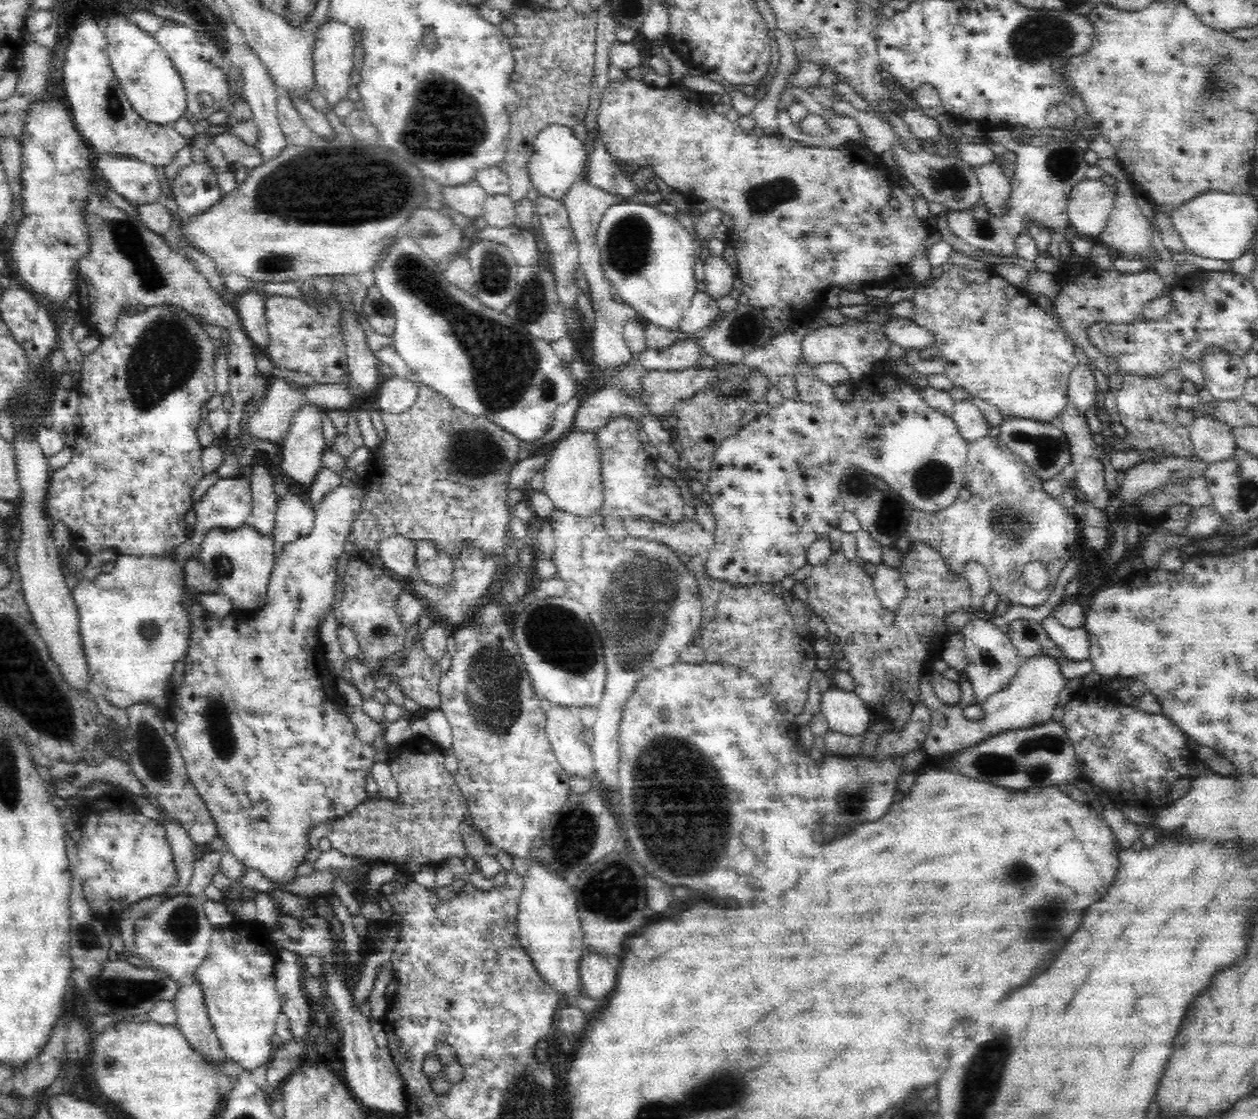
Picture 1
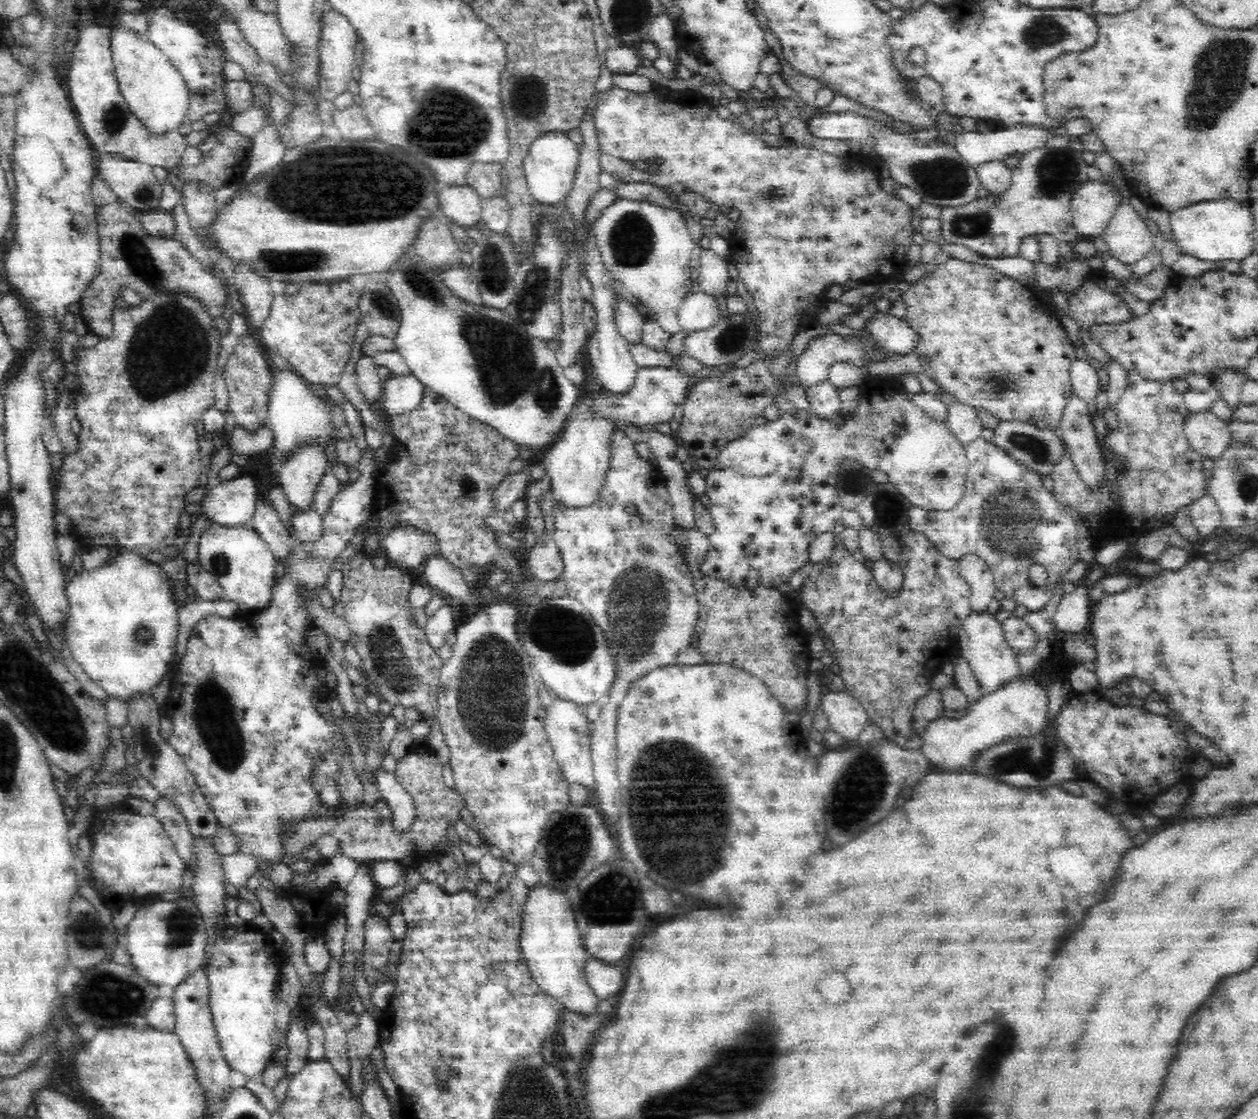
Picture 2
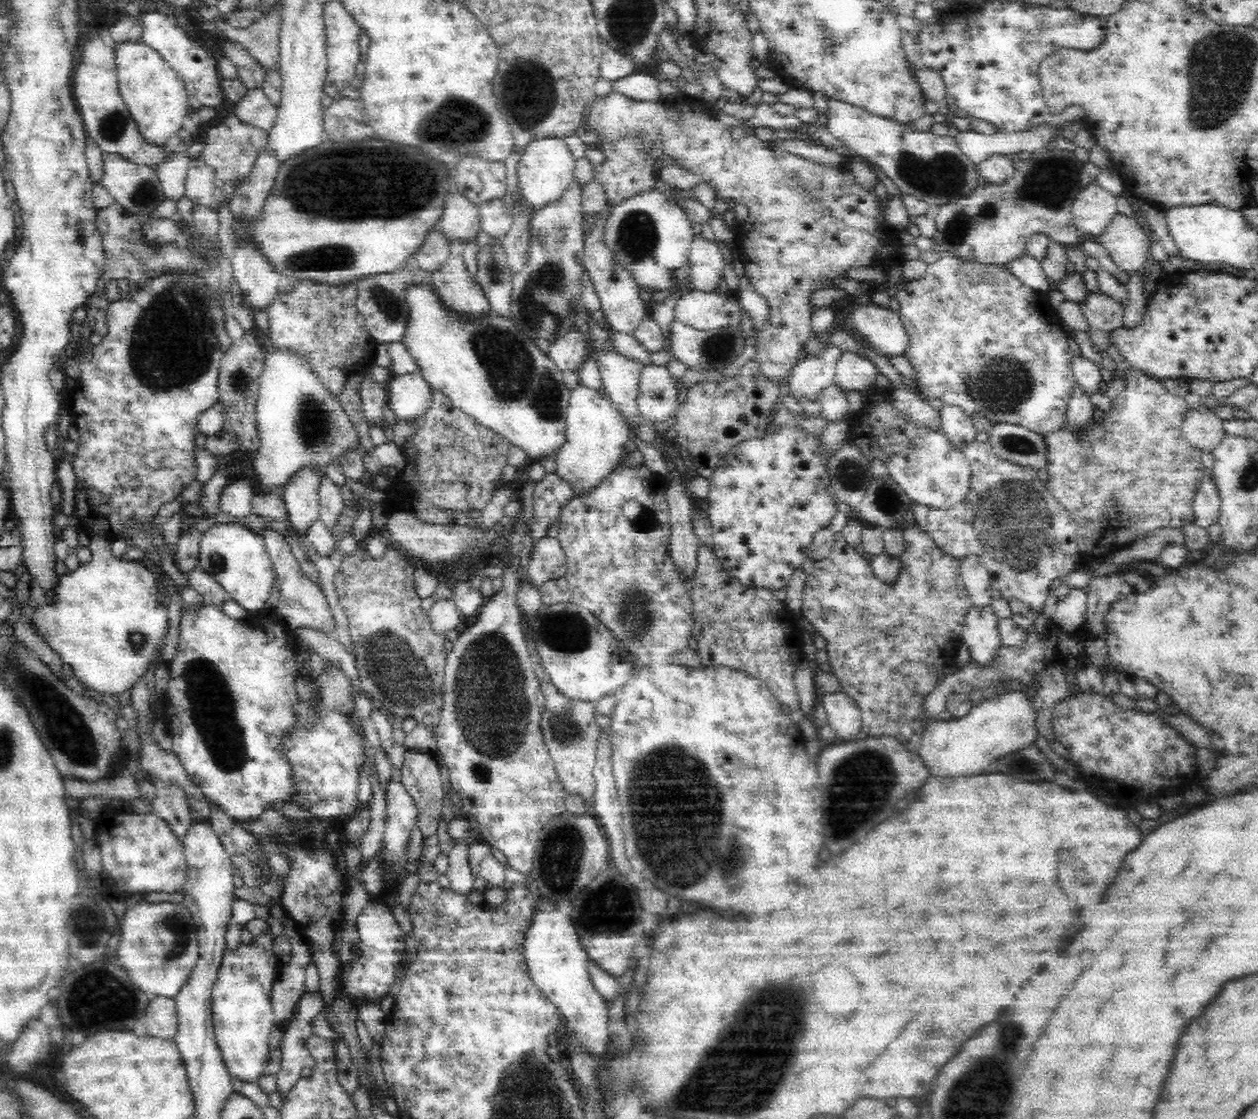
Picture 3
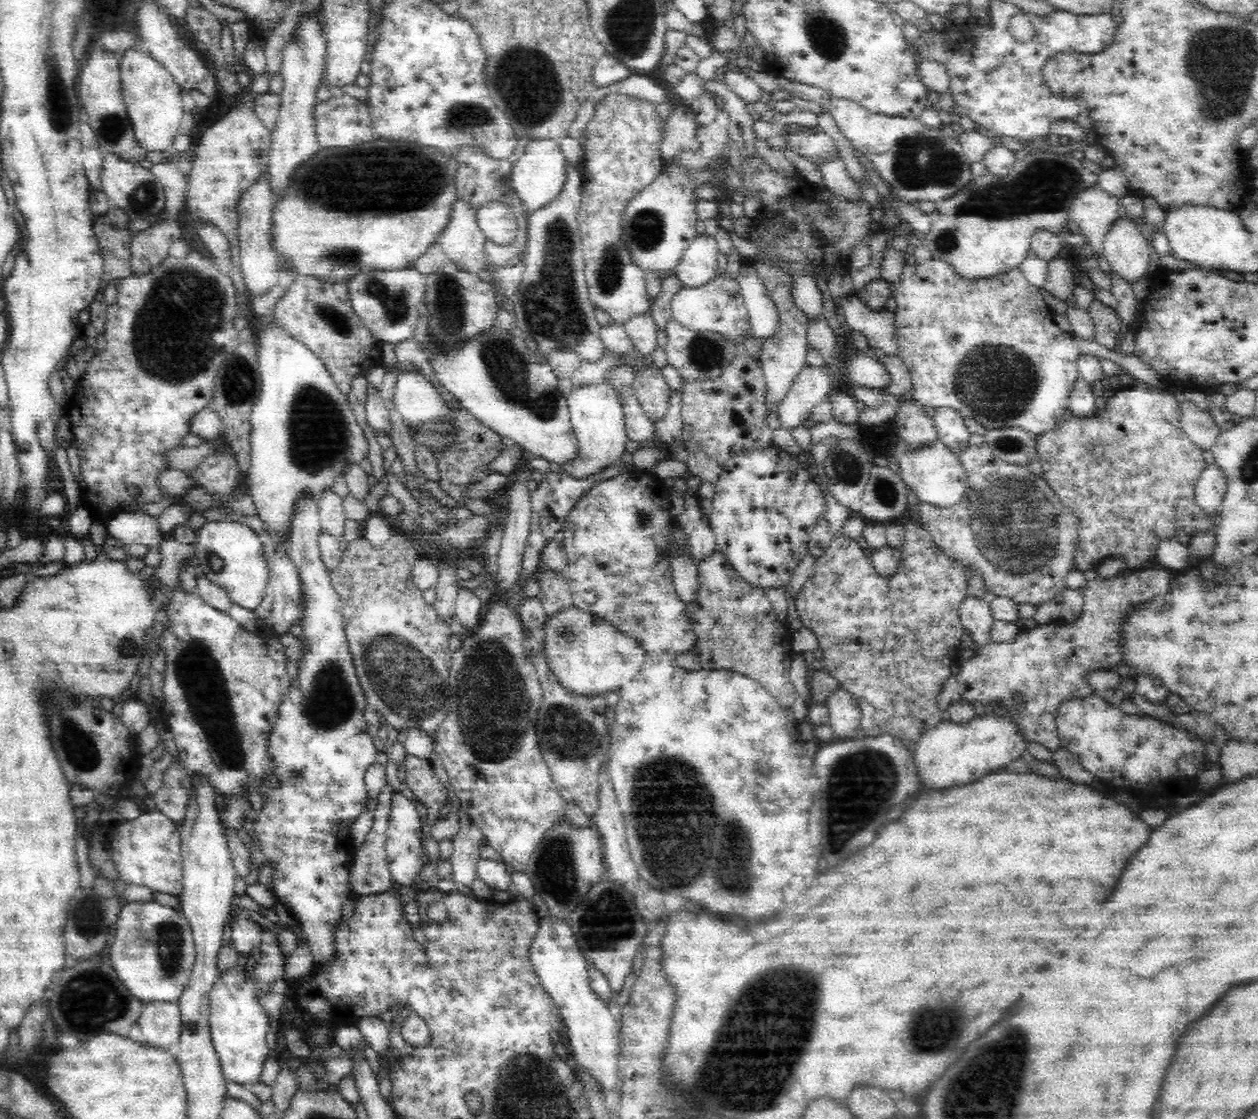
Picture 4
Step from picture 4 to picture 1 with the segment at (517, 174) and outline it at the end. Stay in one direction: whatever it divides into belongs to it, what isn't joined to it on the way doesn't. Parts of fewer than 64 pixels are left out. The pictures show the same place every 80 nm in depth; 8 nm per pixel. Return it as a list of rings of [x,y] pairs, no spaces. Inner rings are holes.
[[[554,125],[540,131],[530,148],[526,170],[532,188],[538,197],[562,201],[584,164],[584,149],[580,139],[575,137],[571,128]]]

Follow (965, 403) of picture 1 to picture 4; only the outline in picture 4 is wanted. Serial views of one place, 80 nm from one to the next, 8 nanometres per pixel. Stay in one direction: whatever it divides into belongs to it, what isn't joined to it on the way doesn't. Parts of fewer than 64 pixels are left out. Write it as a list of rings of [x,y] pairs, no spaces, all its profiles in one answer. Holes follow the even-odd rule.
[[[938,407],[929,418],[938,442],[950,453],[959,455],[967,448],[969,434],[958,411],[950,407]]]

